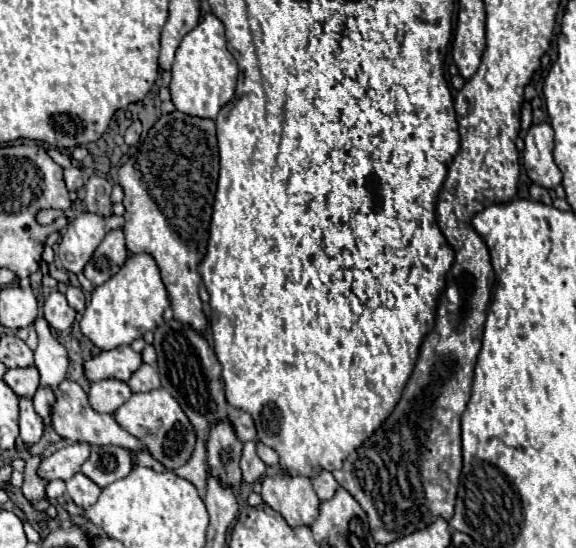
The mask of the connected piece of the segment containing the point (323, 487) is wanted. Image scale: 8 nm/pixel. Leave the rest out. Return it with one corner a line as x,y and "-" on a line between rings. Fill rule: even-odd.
321,469
315,477
311,477
311,485
315,487
315,493
317,493
317,497
321,501
331,499
333,493
337,491
337,487
339,487
339,483
335,481
335,477
329,471
325,471
325,469

